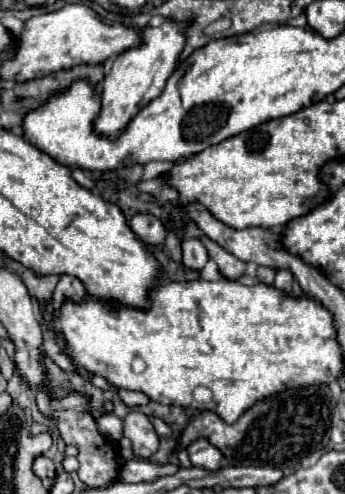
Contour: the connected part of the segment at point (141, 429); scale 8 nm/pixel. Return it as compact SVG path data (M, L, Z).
M129 412L123 418L123 436L131 440L137 458L149 460L159 448L159 436L143 412Z

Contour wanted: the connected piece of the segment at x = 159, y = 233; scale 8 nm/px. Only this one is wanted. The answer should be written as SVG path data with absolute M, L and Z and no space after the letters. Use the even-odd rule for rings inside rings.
M135 214L131 218L131 230L145 242L145 244L153 244L153 246L161 246L165 242L165 226L159 218L155 218L153 214Z

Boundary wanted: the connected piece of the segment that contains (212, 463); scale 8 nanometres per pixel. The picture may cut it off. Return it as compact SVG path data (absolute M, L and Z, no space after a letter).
M207 440L193 442L187 448L187 452L189 452L191 464L197 466L197 468L207 468L211 472L215 472L215 468L223 468L223 464L221 464L221 458L223 458L221 452L215 446L211 446Z

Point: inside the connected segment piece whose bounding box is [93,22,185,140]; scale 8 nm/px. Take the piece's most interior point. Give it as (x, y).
(138, 75)

